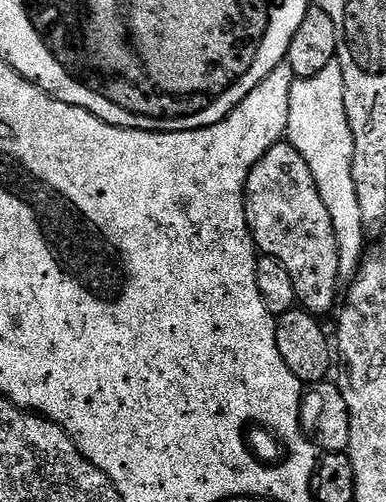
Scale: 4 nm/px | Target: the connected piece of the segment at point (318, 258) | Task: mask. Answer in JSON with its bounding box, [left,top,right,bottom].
[246,141,340,317]

